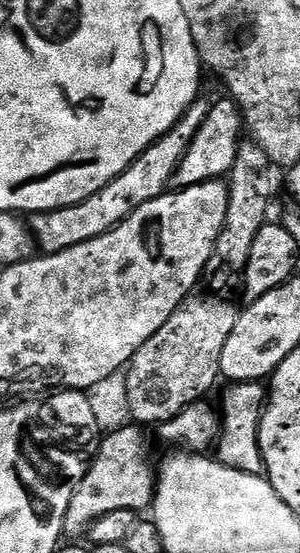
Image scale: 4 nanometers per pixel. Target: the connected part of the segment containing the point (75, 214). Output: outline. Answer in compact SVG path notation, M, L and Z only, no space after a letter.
M204 96L197 97L180 117L178 124L174 124L174 128L162 135L157 142L150 144L150 148L139 154L130 164L130 168L126 168L126 172L110 180L106 188L94 192L94 196L86 196L86 200L78 204L31 215L30 229L39 249L45 254L57 254L66 248L74 248L74 244L94 240L122 224L122 220L126 220L134 212L138 212L142 204L162 196L173 185L178 164L182 164L182 156L186 156L194 136L198 136L198 128L202 128L211 108L212 102L209 99L204 99Z

